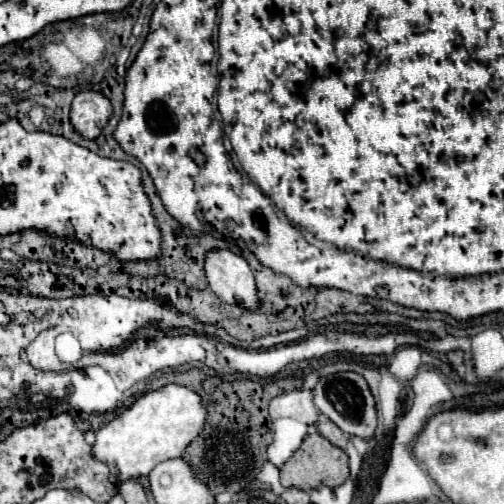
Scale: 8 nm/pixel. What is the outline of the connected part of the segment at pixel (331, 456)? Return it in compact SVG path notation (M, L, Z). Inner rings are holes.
M308 434L302 440L302 446L292 454L292 458L280 468L280 482L284 488L300 488L300 490L312 490L318 486L336 488L348 478L348 454L330 444L322 434Z

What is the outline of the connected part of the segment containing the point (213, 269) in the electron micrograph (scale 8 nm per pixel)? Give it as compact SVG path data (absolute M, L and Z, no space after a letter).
M210 250L206 252L204 270L208 286L228 304L242 304L246 308L258 306L254 274L248 262L232 250Z

